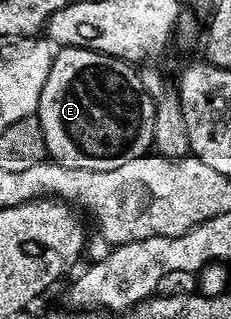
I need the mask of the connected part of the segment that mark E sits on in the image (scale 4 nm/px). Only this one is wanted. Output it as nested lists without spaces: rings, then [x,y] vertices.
[[[63,47],[55,54],[48,81],[40,93],[37,116],[44,129],[47,156],[53,162],[72,169],[107,171],[116,169],[132,157],[140,157],[151,150],[154,142],[154,108],[156,102],[144,91],[138,71],[125,59],[117,59],[92,49]]]

